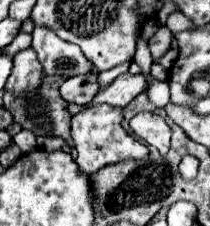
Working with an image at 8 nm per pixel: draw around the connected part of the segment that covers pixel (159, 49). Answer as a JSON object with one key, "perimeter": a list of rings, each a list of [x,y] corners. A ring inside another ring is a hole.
{"perimeter":[[[161,25],[159,31],[153,35],[153,39],[149,41],[149,49],[151,49],[151,55],[153,55],[155,61],[161,59],[161,57],[169,51],[169,47],[171,47],[171,39],[173,39],[173,33],[169,31],[169,27]]]}

